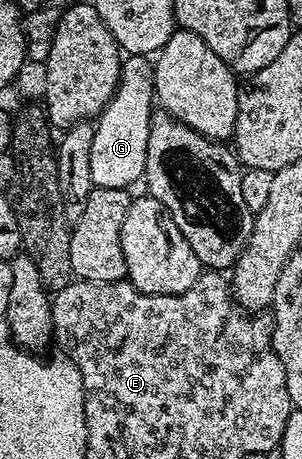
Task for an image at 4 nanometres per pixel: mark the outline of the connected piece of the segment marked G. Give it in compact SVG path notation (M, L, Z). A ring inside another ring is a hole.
M126 55L111 102L96 117L91 142L91 178L98 188L129 188L145 175L147 134L155 111L154 61L148 56Z

